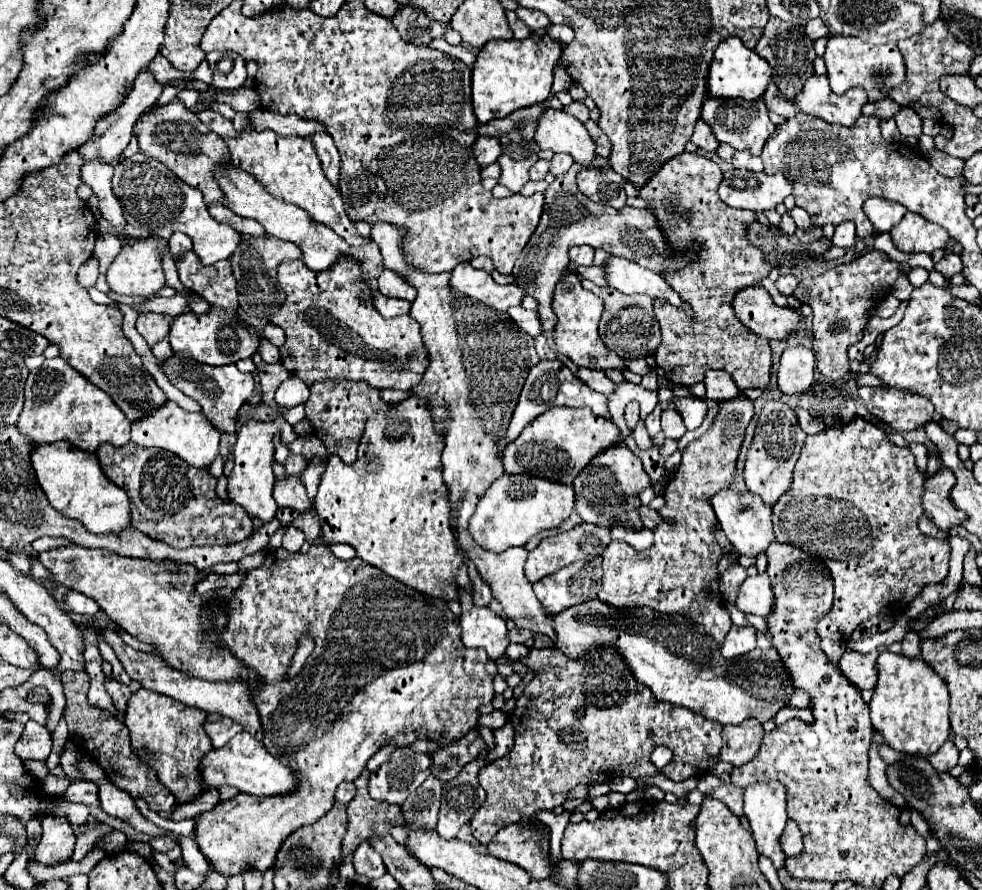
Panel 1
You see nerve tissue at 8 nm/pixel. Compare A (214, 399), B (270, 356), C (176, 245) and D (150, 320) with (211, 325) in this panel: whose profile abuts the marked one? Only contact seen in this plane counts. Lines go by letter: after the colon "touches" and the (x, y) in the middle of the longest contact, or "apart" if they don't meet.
A: touches (201, 361)
B: touches (258, 342)
C: touches (183, 254)
D: touches (169, 327)

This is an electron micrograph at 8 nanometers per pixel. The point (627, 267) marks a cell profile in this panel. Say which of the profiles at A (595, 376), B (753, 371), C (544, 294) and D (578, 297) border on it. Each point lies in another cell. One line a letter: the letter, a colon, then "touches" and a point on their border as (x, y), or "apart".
A: apart
B: touches (673, 289)
C: touches (636, 263)
D: apart

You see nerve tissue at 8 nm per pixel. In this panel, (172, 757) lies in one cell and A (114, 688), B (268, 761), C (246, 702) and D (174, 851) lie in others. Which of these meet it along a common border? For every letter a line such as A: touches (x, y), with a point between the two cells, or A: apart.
A: touches (126, 703)
B: touches (198, 766)
C: touches (175, 699)
D: apart

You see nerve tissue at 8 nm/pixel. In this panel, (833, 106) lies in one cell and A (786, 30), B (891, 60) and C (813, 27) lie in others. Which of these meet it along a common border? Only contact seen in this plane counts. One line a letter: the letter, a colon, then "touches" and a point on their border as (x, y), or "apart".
A: touches (802, 86)
B: touches (846, 90)
C: apart

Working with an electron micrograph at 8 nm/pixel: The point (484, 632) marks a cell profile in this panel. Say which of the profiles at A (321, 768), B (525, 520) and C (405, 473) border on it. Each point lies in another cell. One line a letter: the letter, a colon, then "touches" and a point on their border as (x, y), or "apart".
A: touches (467, 645)
B: apart
C: touches (464, 589)

